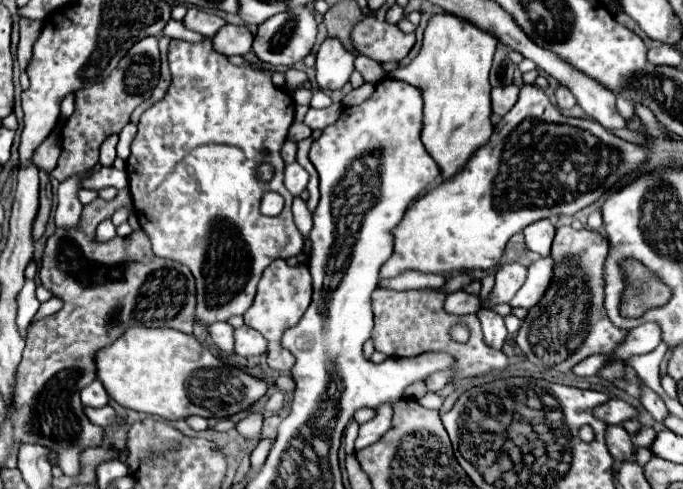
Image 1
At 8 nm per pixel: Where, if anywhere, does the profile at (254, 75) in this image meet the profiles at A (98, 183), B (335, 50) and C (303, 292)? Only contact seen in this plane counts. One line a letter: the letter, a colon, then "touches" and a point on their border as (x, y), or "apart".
A: touches (128, 177)
B: apart
C: touches (259, 281)

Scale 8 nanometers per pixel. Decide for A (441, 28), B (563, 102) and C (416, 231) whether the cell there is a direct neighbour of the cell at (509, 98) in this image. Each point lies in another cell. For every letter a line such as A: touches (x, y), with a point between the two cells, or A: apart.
A: touches (490, 100)
B: apart
C: touches (514, 104)

